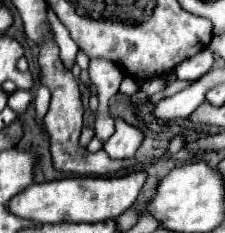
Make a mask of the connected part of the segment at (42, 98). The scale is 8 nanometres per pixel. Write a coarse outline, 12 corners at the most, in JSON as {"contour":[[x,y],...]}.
{"contour":[[47,87],[35,93],[35,121],[43,127],[51,93]]}

